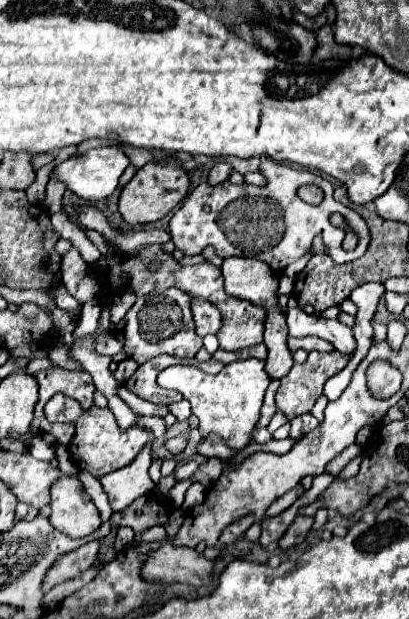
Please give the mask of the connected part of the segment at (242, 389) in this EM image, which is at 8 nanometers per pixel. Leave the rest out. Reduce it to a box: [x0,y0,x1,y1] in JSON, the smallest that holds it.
[158,359,270,449]

